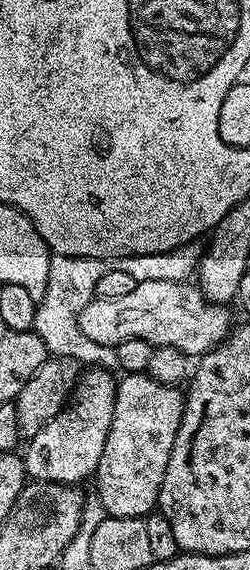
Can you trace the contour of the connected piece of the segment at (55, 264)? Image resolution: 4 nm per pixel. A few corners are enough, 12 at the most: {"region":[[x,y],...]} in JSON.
{"region":[[50,257],[33,331],[56,358],[117,365],[80,330],[107,272],[142,258]]}

